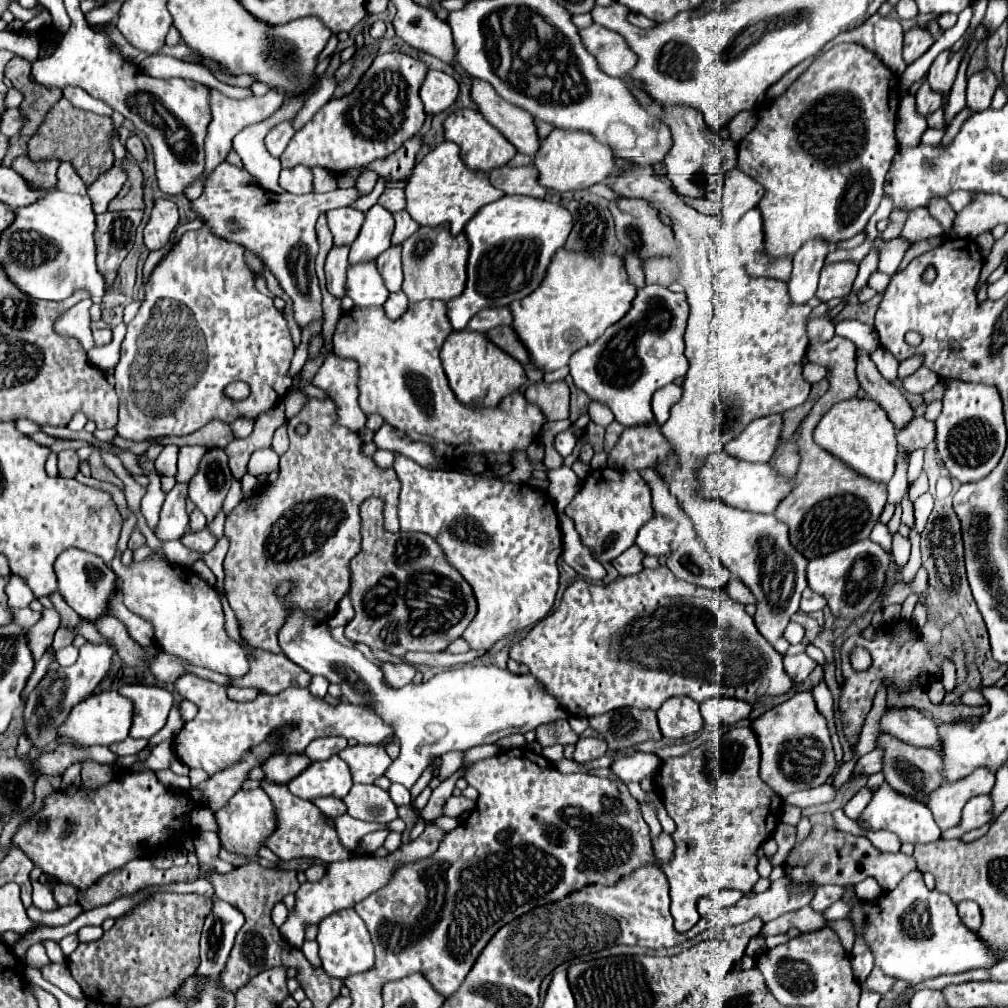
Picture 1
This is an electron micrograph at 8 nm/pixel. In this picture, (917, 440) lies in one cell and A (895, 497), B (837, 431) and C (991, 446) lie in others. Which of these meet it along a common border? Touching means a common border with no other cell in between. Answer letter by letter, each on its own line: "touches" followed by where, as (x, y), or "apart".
A: touches (904, 453)
B: touches (897, 440)
C: touches (935, 431)

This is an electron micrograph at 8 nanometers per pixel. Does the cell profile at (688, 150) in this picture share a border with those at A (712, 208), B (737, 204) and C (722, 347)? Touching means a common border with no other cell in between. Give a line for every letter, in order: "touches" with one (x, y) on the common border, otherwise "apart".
A: touches (693, 197)
B: touches (724, 178)
C: touches (677, 192)

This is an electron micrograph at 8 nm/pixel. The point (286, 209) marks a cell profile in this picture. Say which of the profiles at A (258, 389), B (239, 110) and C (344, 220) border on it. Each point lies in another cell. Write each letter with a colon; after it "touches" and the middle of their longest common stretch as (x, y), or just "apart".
A: touches (225, 239)
B: touches (213, 168)
C: touches (337, 207)

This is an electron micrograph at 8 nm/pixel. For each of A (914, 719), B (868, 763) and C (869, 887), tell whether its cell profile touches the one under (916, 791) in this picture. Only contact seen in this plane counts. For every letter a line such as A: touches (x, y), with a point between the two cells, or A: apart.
A: touches (911, 744)
B: touches (883, 756)
C: apart

